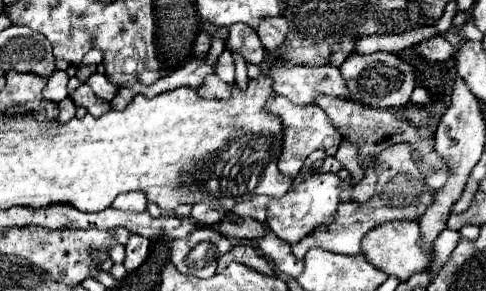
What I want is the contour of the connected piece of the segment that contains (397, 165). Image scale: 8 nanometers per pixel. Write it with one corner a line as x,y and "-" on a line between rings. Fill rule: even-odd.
391,146
383,150
375,158
375,172
377,172
377,188
369,198
369,202
363,206
357,206
353,202
345,202
337,206
337,212
329,224
325,226
321,224
317,230
313,230
313,234
305,236
301,242
291,246
297,258
305,258
307,250
313,246
319,246
329,252
339,252
339,254
361,254
361,240
373,226
379,226
391,220
419,220
421,214
427,210
427,206
433,204
435,196
429,194
429,190
427,192
415,190
417,178
413,178
413,158
409,152
409,146

